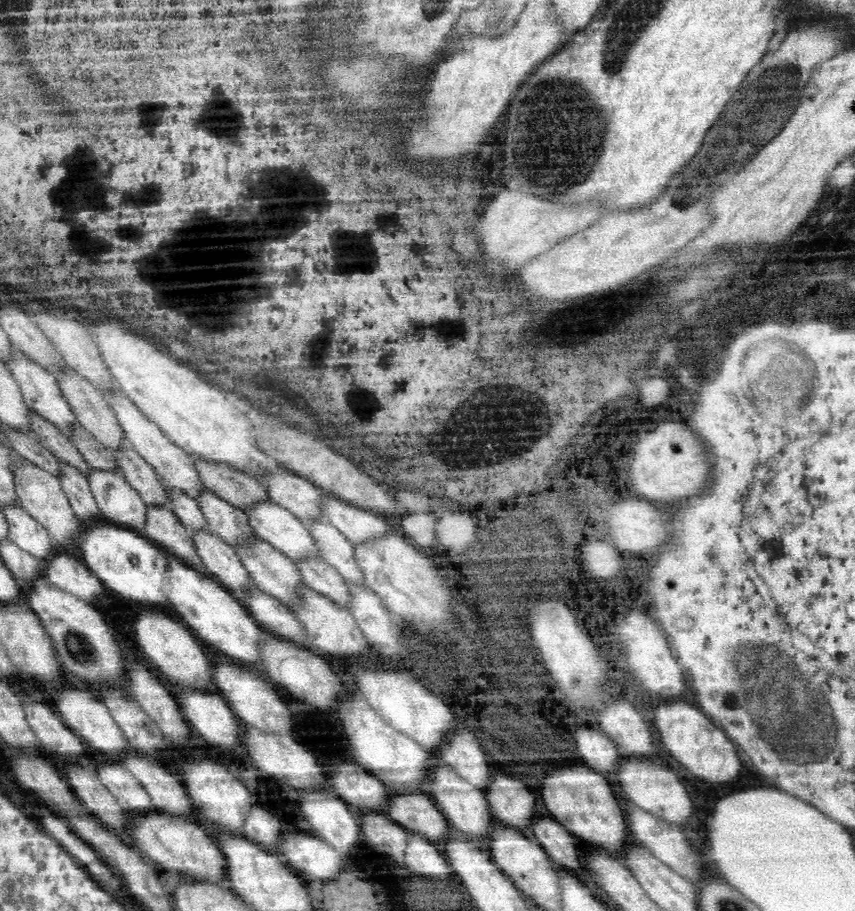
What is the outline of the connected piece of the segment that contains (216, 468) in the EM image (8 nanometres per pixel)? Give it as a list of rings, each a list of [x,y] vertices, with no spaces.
[[[192,458],[192,463],[206,489],[239,509],[245,510],[258,501],[271,501],[266,485],[246,472],[239,472],[226,463],[204,459]]]

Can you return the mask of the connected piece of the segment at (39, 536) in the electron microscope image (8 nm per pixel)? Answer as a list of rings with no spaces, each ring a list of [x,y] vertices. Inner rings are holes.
[[[21,505],[6,506],[3,514],[9,526],[8,537],[20,549],[30,553],[40,562],[46,562],[58,551],[46,528],[27,514]]]

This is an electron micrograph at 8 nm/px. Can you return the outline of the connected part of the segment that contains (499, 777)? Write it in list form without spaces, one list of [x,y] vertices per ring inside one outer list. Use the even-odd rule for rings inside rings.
[[[504,772],[491,774],[485,797],[493,818],[518,832],[531,830],[533,818],[538,817],[541,811],[530,790],[526,790],[526,786],[516,778],[508,778]]]

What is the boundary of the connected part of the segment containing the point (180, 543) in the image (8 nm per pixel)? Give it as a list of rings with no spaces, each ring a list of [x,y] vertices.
[[[150,506],[145,519],[142,534],[151,542],[162,548],[166,554],[174,555],[200,573],[213,577],[197,553],[190,530],[170,508]]]

